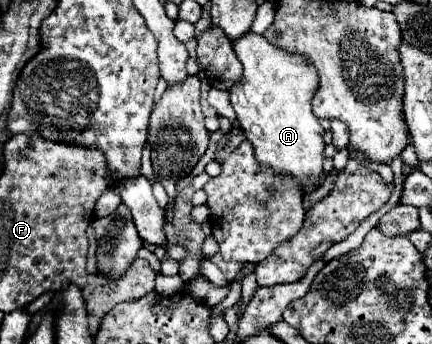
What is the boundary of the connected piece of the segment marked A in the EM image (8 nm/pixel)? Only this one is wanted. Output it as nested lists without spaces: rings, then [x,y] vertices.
[[[246,33],[238,41],[232,43],[234,51],[244,65],[244,77],[240,83],[236,83],[230,91],[232,107],[238,115],[238,123],[246,133],[246,139],[254,145],[254,157],[260,165],[270,167],[272,171],[280,173],[282,177],[292,177],[298,183],[298,189],[302,195],[306,195],[306,187],[310,183],[316,183],[324,177],[324,129],[318,123],[316,115],[312,113],[312,95],[318,87],[318,75],[316,69],[304,61],[304,57],[288,55],[286,51],[270,45],[262,35]]]

